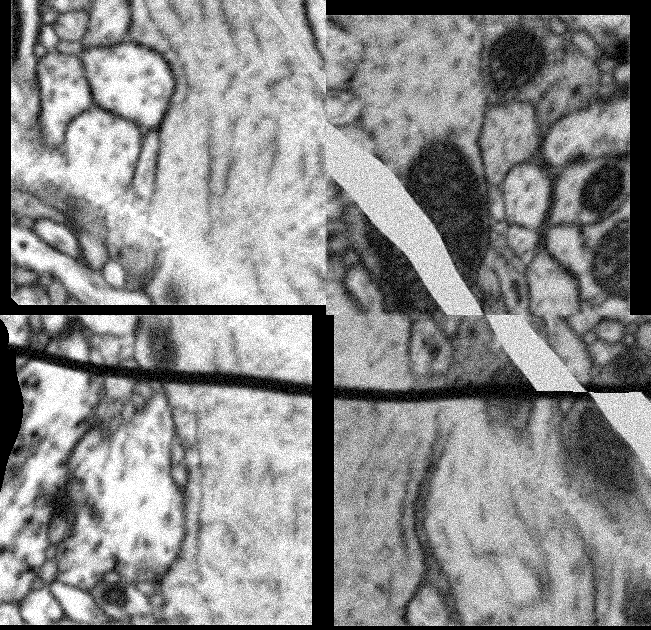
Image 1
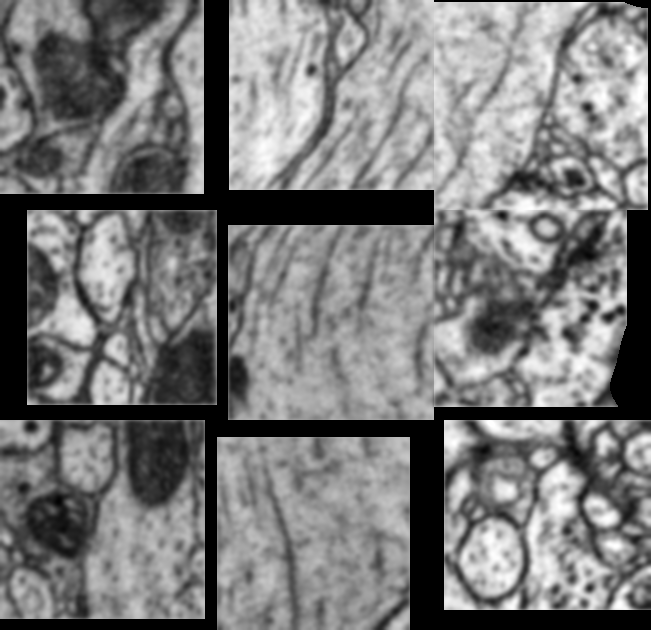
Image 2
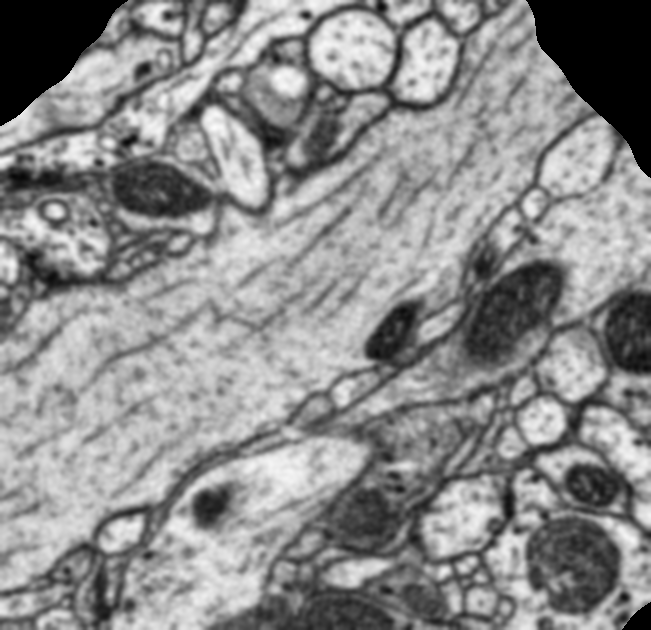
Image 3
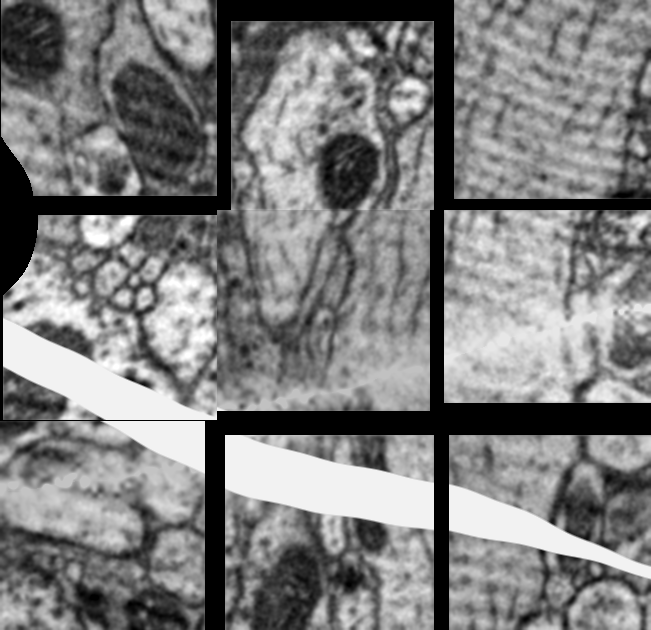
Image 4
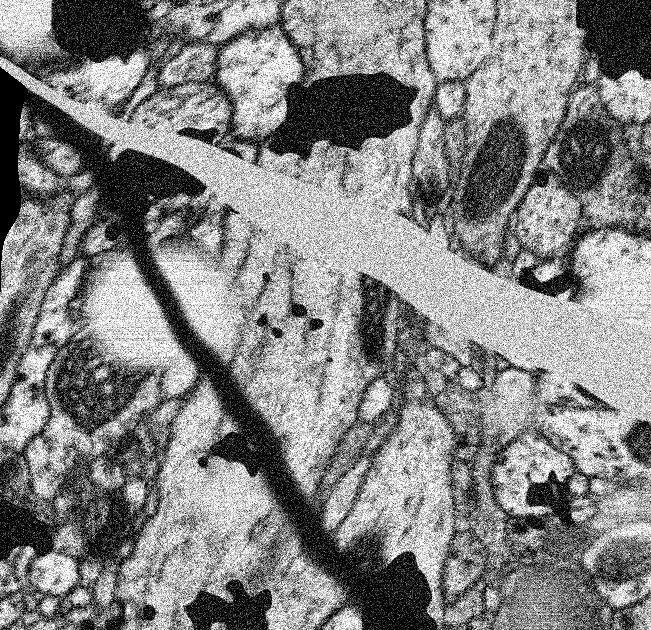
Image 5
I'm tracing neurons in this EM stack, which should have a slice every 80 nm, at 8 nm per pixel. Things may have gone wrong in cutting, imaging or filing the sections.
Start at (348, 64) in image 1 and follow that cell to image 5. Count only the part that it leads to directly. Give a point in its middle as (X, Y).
(458, 30)

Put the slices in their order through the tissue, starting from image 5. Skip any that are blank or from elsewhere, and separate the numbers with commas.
5, 4, 3, 2, 1

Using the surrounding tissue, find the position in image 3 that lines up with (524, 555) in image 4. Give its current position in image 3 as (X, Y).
(369, 167)

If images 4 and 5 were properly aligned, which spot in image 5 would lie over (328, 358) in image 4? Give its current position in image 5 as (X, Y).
(375, 391)

